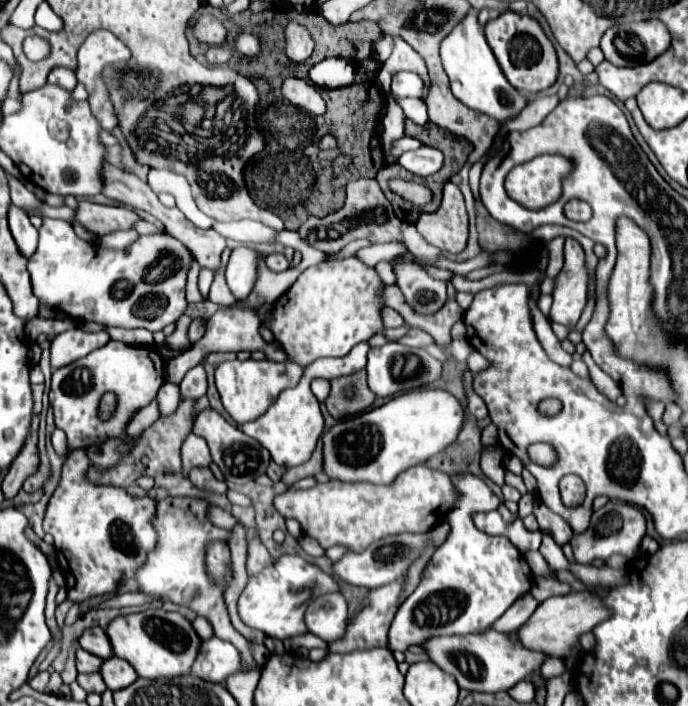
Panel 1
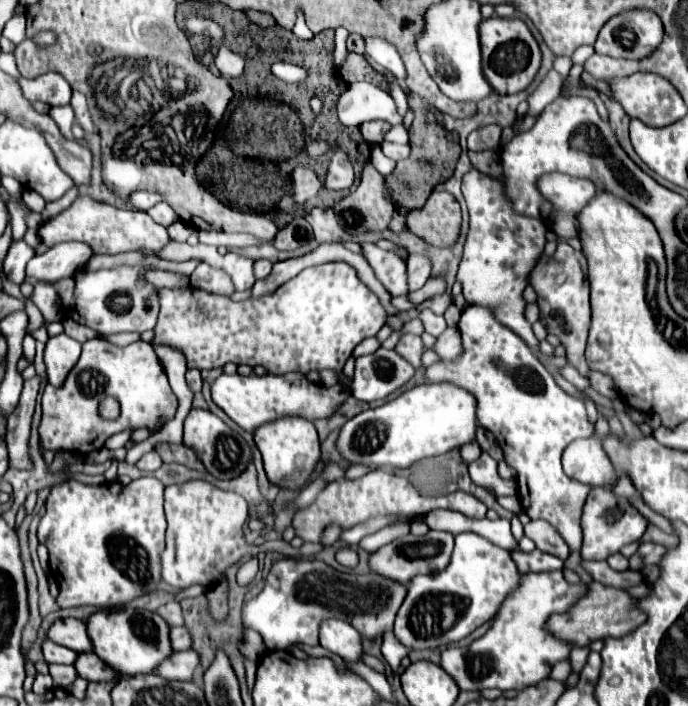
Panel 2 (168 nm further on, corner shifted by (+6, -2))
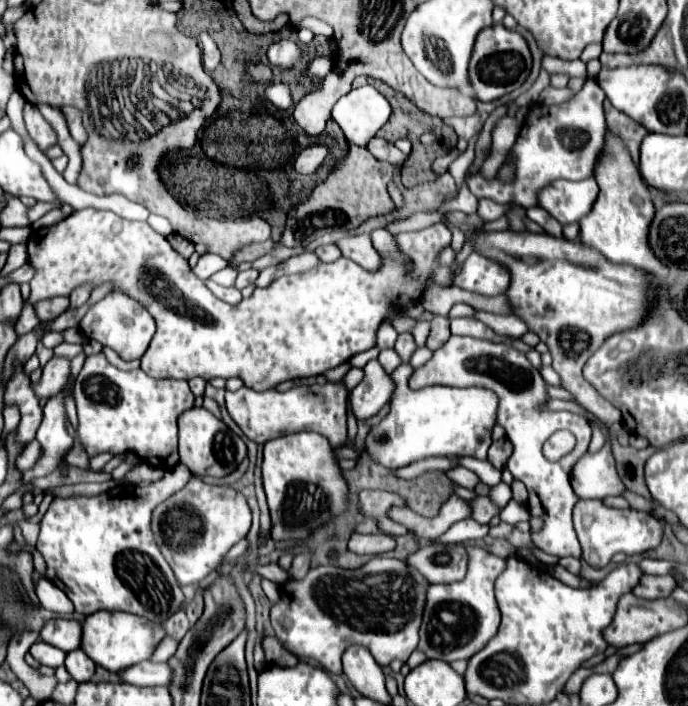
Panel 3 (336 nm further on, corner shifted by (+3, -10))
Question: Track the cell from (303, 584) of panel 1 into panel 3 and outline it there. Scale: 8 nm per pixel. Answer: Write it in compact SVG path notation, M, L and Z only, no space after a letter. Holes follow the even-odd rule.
M373 557L359 569L321 565L321 567L309 569L305 579L301 581L289 579L287 587L281 587L281 599L271 609L271 623L273 623L277 639L285 645L287 651L291 651L297 657L311 657L335 675L343 673L341 657L343 657L343 651L347 651L347 647L351 645L367 647L381 667L387 667L393 659L399 659L405 663L419 645L419 623L423 617L427 587L429 585L423 579L423 575L419 575L415 567L407 567L407 561L403 559Z

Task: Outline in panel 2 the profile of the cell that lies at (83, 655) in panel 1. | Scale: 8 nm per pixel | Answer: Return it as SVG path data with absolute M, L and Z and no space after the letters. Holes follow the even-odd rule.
M46 641L42 645L42 649L44 649L46 663L68 663L68 665L72 665L76 661L76 655L78 655L76 651L62 647L62 645L56 645L52 641Z

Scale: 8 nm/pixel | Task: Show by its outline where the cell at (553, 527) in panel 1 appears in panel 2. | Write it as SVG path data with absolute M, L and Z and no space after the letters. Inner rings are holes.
M542 519L530 521L528 525L524 525L524 533L536 543L538 549L556 555L562 561L566 561L566 557L570 555L568 545L564 543L564 539L560 537L560 533L548 521L542 521Z

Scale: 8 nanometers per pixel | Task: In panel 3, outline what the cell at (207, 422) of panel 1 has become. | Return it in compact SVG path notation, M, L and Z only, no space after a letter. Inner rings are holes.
M191 407L179 415L179 455L181 463L197 477L225 477L243 461L247 447L239 435L235 435L221 419L217 419L205 407Z

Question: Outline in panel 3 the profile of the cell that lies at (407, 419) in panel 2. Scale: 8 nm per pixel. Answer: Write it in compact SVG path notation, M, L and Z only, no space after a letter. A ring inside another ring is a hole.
M403 363L391 373L391 379L395 379L395 391L391 397L393 407L389 409L389 415L367 435L367 451L371 457L389 469L399 469L425 457L467 455L487 459L491 431L497 421L497 395L483 387L435 385L413 391L407 385L407 371L409 365Z

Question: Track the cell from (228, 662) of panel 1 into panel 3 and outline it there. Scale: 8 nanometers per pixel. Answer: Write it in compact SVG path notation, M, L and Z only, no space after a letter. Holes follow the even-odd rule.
M137 663L135 667L129 667L127 671L117 671L123 683L149 687L149 685L169 685L171 681L171 669L167 663Z

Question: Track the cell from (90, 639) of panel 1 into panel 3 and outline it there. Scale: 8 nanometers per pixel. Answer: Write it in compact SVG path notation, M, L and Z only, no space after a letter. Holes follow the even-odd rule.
M49 619L41 629L41 639L53 647L67 651L79 649L81 645L81 625L69 619Z

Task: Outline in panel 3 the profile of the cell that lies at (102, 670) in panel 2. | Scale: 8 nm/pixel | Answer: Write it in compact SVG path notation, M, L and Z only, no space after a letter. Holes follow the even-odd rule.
M75 649L75 651L69 651L67 653L65 669L69 671L69 675L77 683L83 683L83 681L89 681L91 675L95 673L95 663L81 649Z

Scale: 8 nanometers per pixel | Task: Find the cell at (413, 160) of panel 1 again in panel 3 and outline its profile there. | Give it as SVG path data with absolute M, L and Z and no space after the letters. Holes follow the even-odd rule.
M371 137L365 145L377 159L383 159L383 161L389 161L389 163L397 163L397 161L405 161L405 155L387 139L383 137Z

